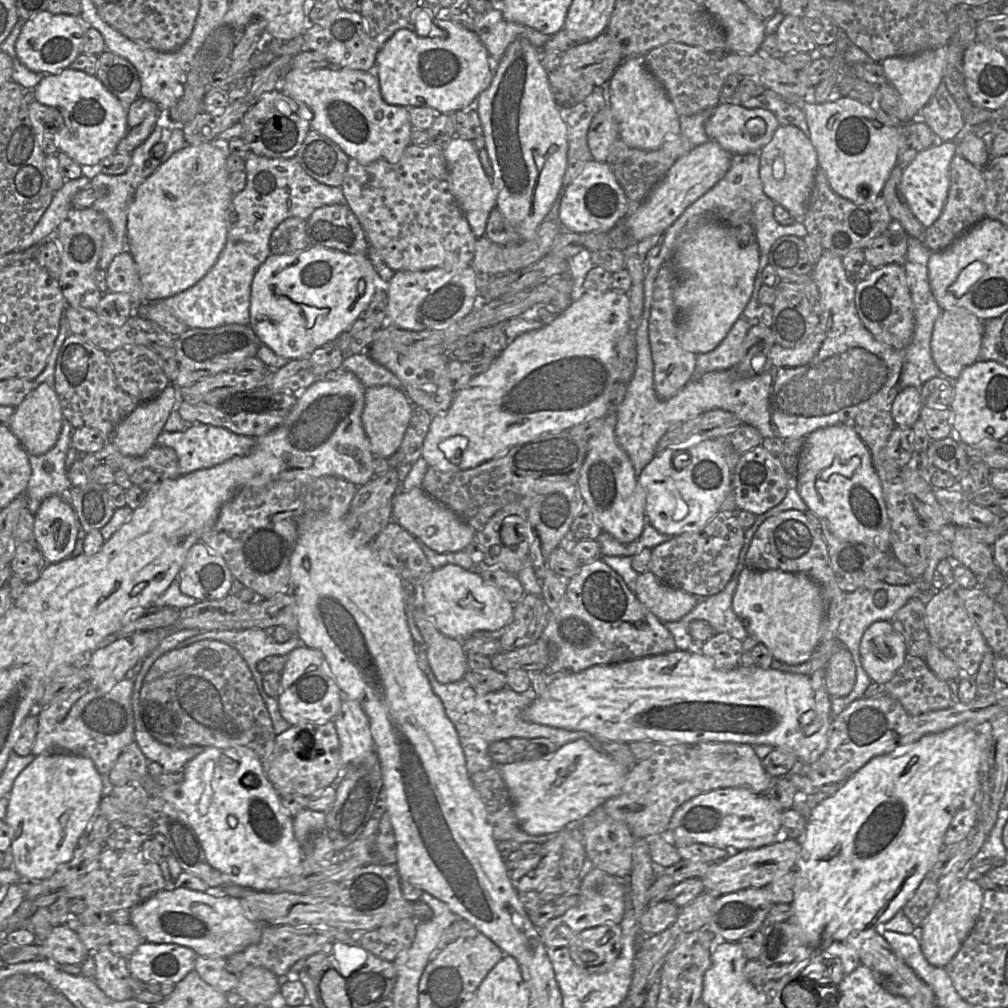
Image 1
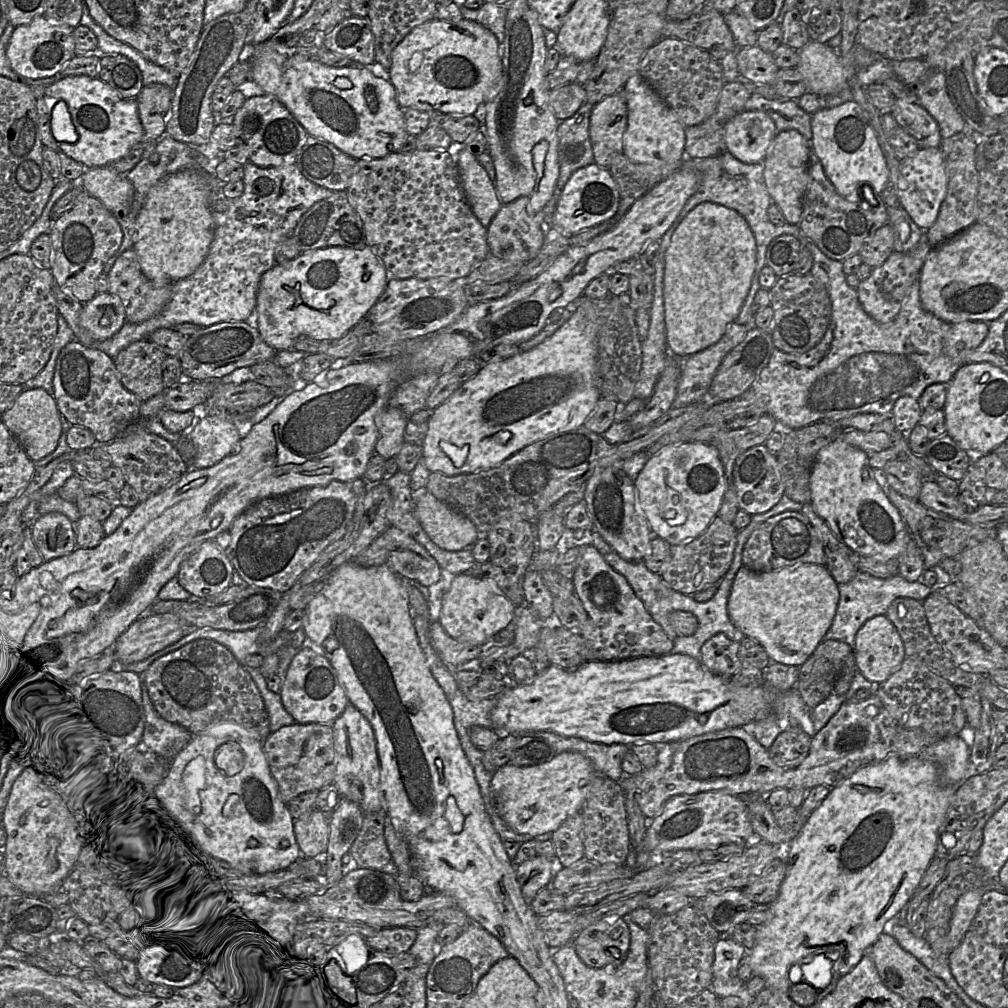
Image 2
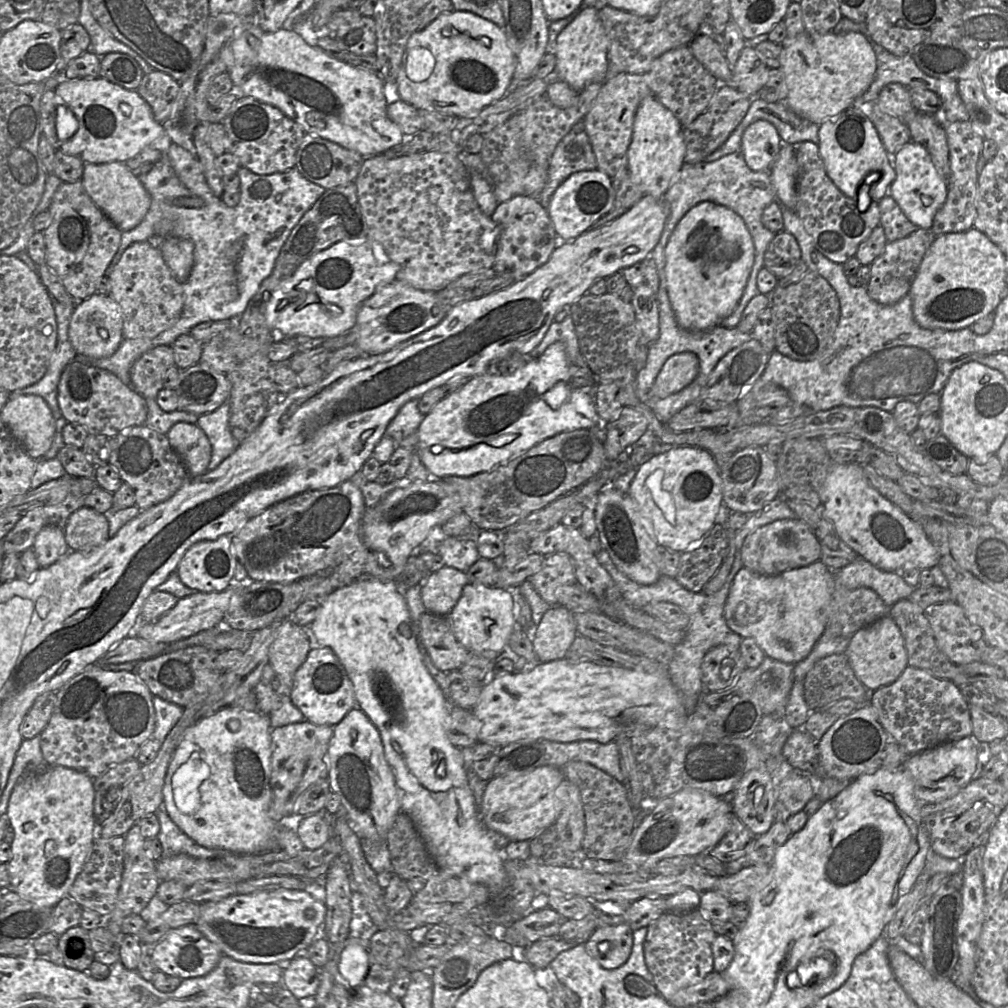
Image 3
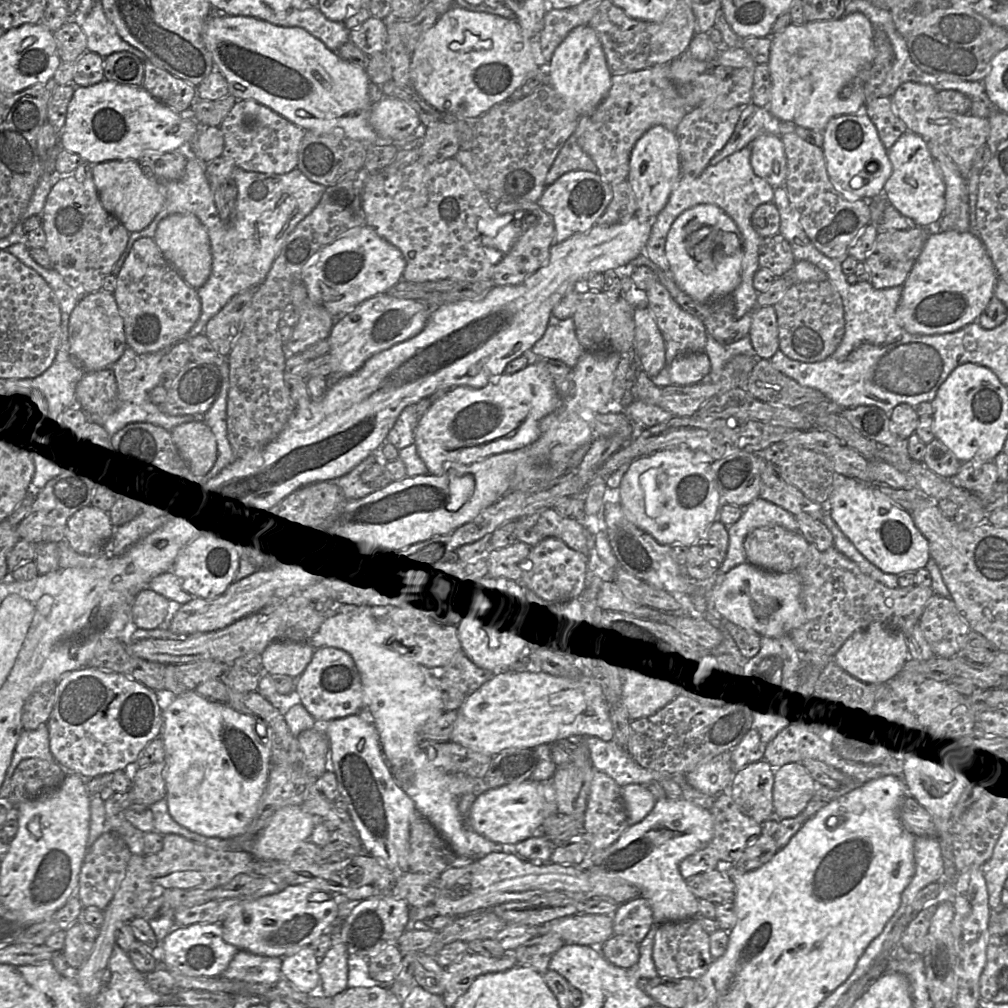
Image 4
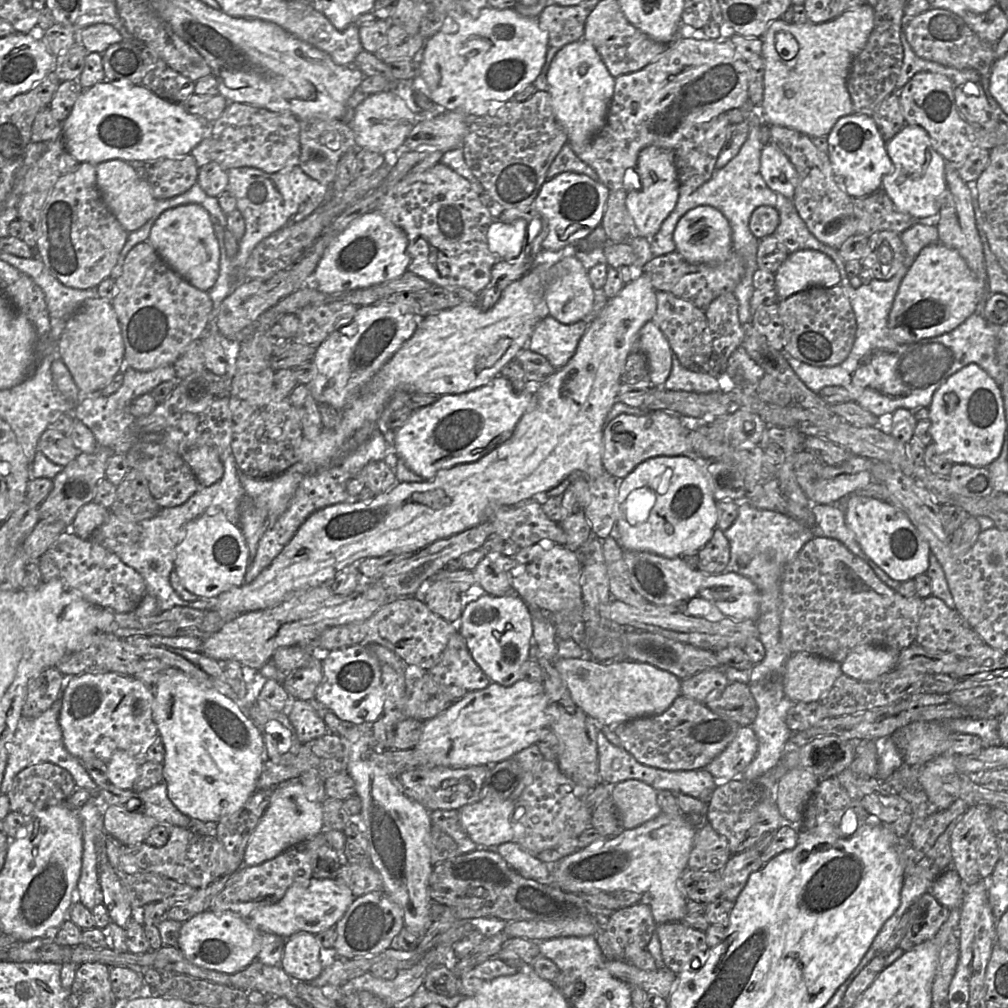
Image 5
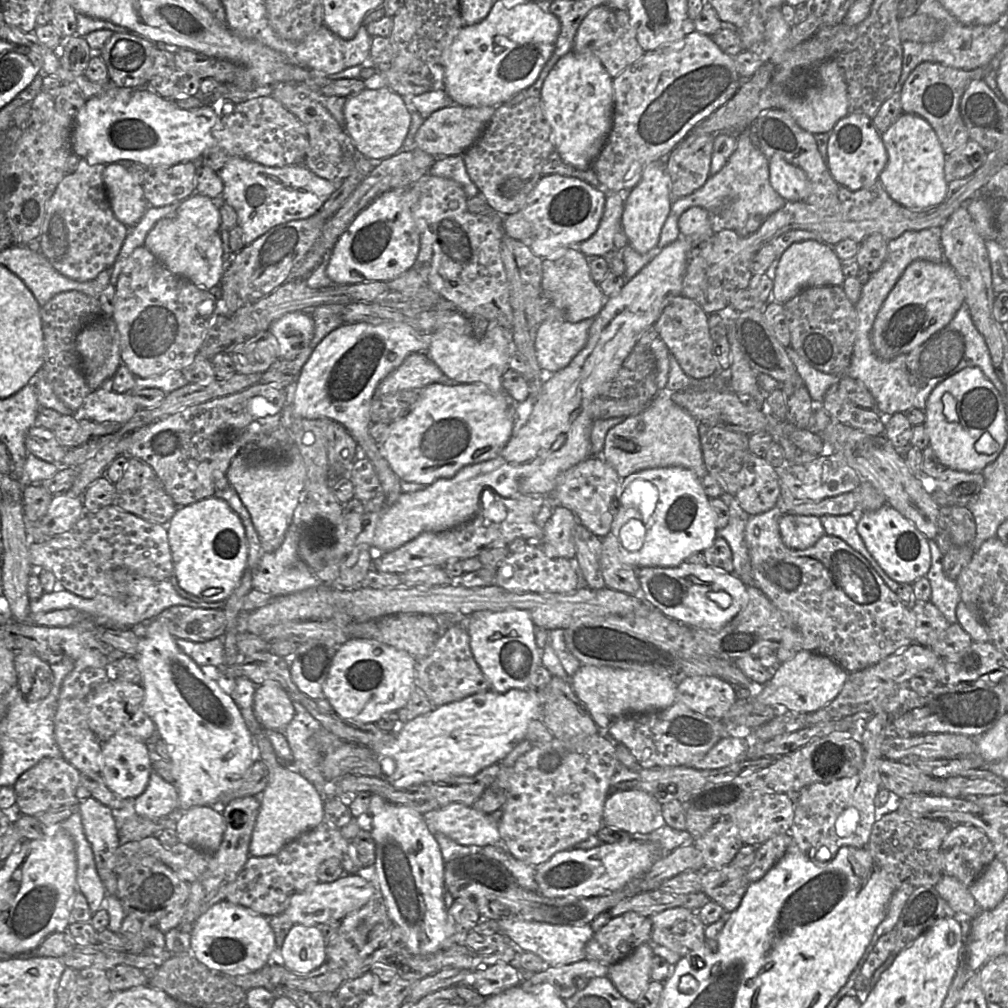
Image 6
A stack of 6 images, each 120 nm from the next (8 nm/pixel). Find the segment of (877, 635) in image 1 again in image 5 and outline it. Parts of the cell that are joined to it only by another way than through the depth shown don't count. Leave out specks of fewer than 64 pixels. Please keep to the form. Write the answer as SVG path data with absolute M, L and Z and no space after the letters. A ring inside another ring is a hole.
M859 645L853 648L840 663L843 674L862 682L872 681L893 670L900 650Z

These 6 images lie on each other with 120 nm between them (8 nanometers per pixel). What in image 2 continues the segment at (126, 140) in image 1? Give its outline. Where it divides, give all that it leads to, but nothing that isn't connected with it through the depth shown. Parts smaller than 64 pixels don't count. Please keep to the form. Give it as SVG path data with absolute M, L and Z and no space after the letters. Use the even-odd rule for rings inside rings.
M153 83L144 86L136 101L139 118L144 129L143 141L152 142L166 128L170 116L174 89L163 84Z

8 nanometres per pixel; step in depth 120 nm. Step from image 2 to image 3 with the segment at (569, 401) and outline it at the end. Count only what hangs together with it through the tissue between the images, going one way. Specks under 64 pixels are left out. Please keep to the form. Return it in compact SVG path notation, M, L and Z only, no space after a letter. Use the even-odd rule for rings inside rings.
M555 342L539 357L527 358L527 362L512 374L487 372L469 379L460 389L450 391L424 416L417 429L417 451L431 477L470 477L487 472L556 434L595 429L602 424L595 406L594 389L575 388L569 384L570 364L564 344Z

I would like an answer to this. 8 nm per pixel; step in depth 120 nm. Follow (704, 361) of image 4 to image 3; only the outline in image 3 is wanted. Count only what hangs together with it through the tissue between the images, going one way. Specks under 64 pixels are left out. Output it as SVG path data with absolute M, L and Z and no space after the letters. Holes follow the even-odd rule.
M693 352L671 355L664 363L647 393L647 400L658 400L688 386L699 373L699 359Z

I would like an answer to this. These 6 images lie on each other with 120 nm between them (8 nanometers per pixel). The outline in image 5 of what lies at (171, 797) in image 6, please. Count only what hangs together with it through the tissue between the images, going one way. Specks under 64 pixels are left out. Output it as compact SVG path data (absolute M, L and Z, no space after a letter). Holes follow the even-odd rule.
M164 782L145 789L139 795L144 802L144 814L154 818L159 824L182 828L189 828L191 825L191 819L179 812L170 801Z

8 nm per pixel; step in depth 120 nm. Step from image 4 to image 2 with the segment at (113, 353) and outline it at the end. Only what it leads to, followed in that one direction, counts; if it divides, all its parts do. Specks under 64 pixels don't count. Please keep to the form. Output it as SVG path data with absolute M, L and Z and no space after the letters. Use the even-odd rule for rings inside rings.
M109 292L97 293L92 300L82 304L81 327L91 340L109 339L127 322L121 299Z

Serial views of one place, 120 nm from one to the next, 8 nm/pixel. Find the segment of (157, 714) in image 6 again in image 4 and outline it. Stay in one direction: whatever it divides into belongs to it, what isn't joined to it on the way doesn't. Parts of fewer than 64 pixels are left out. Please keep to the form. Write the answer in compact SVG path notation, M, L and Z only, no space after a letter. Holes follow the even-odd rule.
M192 690L178 695L162 711L162 717L163 777L170 816L205 837L230 839L243 834L257 811L270 773L271 745L265 726Z

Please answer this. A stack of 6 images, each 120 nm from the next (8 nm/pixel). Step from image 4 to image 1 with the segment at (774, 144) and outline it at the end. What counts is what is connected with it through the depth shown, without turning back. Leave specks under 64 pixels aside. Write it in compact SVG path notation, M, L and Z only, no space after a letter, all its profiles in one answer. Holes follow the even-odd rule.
M722 100L713 109L713 114L705 123L705 131L710 139L715 140L726 151L734 155L759 153L772 139L780 126L776 116L766 109L749 109L740 103Z

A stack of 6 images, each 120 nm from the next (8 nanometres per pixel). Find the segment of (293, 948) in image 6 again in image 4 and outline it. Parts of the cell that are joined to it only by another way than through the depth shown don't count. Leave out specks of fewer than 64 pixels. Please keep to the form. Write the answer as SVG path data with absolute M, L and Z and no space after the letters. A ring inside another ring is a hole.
M305 946L294 954L282 958L281 977L290 981L299 991L311 993L320 983L318 959L311 946Z

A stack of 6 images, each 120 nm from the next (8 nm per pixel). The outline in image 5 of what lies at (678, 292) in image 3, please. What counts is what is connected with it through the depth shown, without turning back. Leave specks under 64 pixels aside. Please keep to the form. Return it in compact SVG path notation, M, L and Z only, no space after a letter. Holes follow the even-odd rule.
M699 206L688 211L678 221L673 234L676 251L690 264L718 264L726 261L732 248L731 228L717 209Z

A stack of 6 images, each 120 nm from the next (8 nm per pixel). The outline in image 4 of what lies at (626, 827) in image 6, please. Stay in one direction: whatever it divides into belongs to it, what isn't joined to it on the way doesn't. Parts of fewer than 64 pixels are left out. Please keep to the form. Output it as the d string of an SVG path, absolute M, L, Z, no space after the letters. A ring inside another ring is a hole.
M642 784L622 786L621 795L630 825L642 821L652 811L657 801L648 788Z

